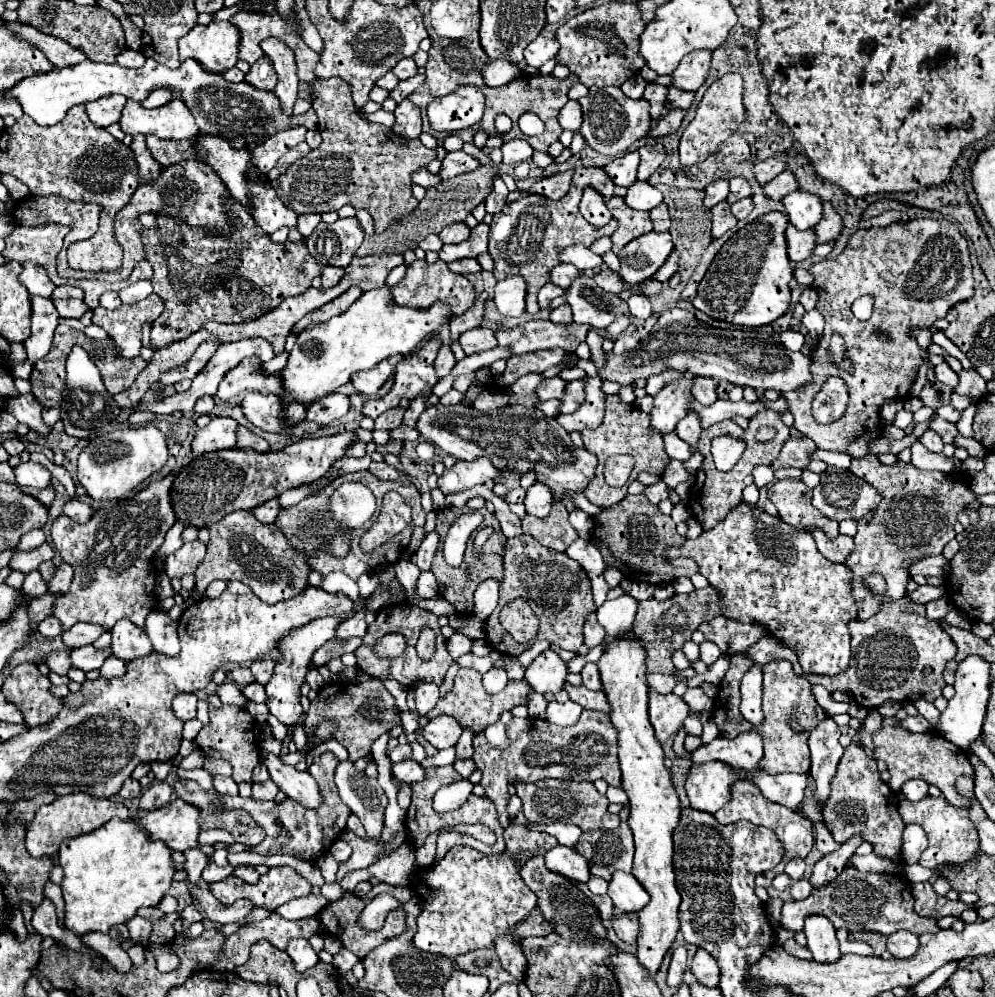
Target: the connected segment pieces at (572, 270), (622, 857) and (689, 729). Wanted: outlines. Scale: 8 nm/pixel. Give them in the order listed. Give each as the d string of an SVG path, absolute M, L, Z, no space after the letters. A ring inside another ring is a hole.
M560 263L558 267L552 269L550 279L552 279L554 285L560 285L562 289L566 289L566 287L572 283L572 279L576 279L576 275L580 275L580 271L578 271L574 265L570 265L570 263Z
M628 807L620 811L620 819L622 821L618 829L583 832L578 845L574 847L586 859L598 859L598 862L592 861L590 872L608 882L614 871L632 873L634 839L628 827Z
M691 713L684 723L686 727L686 733L690 735L696 735L696 737L702 737L703 727L700 723L700 713Z

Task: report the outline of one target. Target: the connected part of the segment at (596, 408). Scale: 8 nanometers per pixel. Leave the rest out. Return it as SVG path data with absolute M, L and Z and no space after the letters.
M584 377L586 381L586 401L584 407L570 415L560 415L556 421L568 431L584 431L584 429L598 429L604 421L606 409L606 393L602 391L600 377Z

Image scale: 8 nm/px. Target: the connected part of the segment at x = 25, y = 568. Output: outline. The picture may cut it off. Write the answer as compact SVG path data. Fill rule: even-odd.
M44 543L44 545L40 545L40 549L26 551L26 553L14 553L10 567L16 571L22 571L22 573L30 573L30 571L36 571L40 563L52 561L54 555L56 555L56 551L52 551L52 545Z

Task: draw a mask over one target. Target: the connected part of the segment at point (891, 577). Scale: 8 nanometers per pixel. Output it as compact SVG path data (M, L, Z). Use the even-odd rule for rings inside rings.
M876 455L852 459L850 471L876 487L878 495L882 497L876 513L860 519L854 539L854 551L844 563L854 576L851 586L858 605L858 619L866 621L878 611L878 603L872 599L870 591L860 585L862 577L872 571L880 571L888 583L888 595L892 599L906 597L906 585L910 581L908 563L912 563L912 559L940 555L944 545L956 537L954 523L958 521L958 513L962 513L968 503L976 501L976 495L972 493L970 483L964 475L920 471L902 461L896 461L894 465L882 465Z

